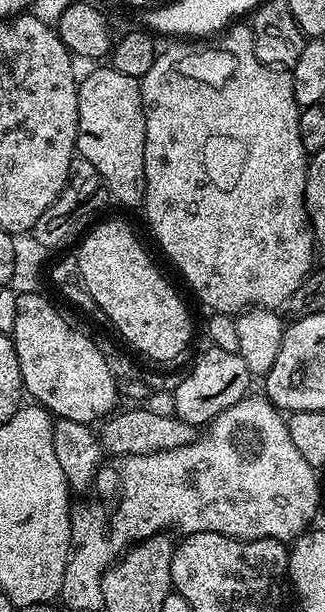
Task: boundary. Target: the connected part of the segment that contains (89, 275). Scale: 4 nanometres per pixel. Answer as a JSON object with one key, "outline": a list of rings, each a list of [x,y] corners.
{"outline":[[[119,219],[96,222],[82,236],[78,247],[77,275],[86,298],[91,298],[103,310],[104,317],[119,330],[128,348],[136,347],[141,354],[167,363],[190,345],[191,319],[182,297],[155,268],[154,261],[147,256],[142,241],[131,232],[129,224]]]}

